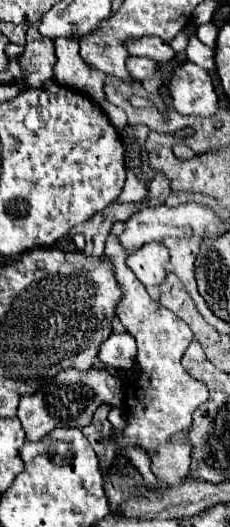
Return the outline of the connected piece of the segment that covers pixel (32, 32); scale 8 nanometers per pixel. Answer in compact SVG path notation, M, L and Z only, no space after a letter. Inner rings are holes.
M37 22L27 30L27 44L19 56L23 78L21 82L31 88L41 88L45 80L53 80L53 66L57 62L53 40L45 38L37 30Z

